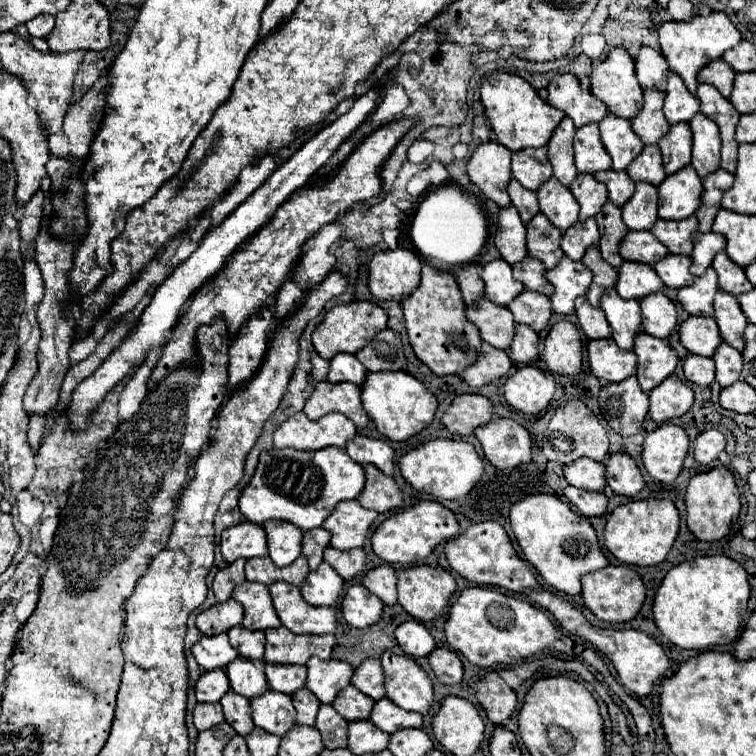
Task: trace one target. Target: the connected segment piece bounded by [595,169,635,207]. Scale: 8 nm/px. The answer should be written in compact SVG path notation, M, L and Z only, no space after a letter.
M613 169L599 171L599 173L595 173L595 179L607 185L609 201L615 203L617 207L623 207L635 191L635 183L631 181L631 177L625 171L613 171Z

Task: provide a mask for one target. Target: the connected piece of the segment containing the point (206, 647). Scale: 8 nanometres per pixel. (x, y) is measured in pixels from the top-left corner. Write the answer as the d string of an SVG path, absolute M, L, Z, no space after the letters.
M227 633L213 635L213 637L201 635L191 651L193 651L193 657L199 663L199 667L203 667L205 671L225 669L239 655L235 651L235 647L229 643Z

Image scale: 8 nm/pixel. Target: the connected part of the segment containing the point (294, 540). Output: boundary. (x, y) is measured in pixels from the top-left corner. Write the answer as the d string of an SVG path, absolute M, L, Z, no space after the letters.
M269 521L263 525L267 531L269 557L277 567L291 565L301 555L303 531L285 521Z

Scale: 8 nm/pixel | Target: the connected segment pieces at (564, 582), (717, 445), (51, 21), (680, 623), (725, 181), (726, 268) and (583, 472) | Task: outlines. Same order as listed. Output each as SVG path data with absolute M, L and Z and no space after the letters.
M531 495L511 507L511 525L525 559L557 591L581 595L581 577L609 565L591 523L555 495Z
M707 429L699 433L695 441L695 461L701 465L709 465L719 457L719 453L725 449L725 437L717 429Z
M39 15L31 21L27 21L25 27L27 27L29 35L33 35L33 37L47 37L47 33L51 33L51 29L55 27L55 17Z
M725 555L697 557L669 569L655 593L653 617L661 633L683 649L705 651L717 645L729 645L739 637L751 585L747 571Z
M717 169L711 177L707 177L707 181L703 181L703 187L703 195L723 195L733 187L733 175L723 169Z
M719 253L719 255L715 257L713 269L715 269L717 275L719 275L719 287L721 287L723 291L739 297L739 295L743 295L743 293L747 293L747 291L753 289L751 281L745 277L745 269L739 267L739 265L735 265L735 263L727 257L727 253Z
M579 459L571 465L565 465L565 479L579 489L585 491L605 491L607 475L605 463L597 463L591 459Z

